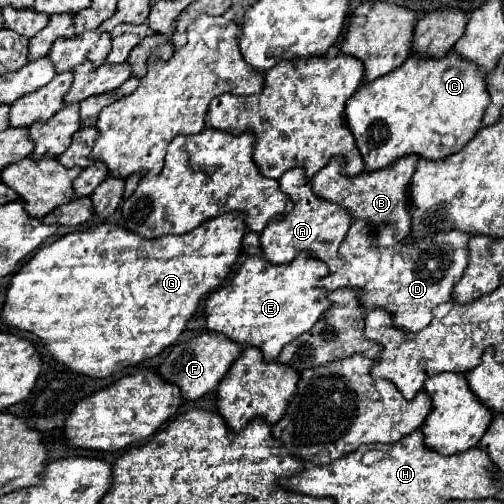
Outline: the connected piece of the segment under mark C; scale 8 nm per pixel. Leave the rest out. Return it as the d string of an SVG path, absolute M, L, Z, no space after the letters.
M456 52L440 60L412 54L400 68L356 90L346 102L346 124L362 154L364 172L372 172L408 154L440 160L458 152L480 130L488 104L486 80L476 64L462 60Z

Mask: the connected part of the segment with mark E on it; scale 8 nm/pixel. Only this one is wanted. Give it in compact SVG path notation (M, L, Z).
M300 254L286 266L274 266L262 260L262 256L248 256L234 278L206 298L206 330L224 334L242 346L256 346L262 350L264 362L272 362L288 342L308 332L308 328L328 310L326 292L314 288L314 282L326 274L328 266L306 254Z

